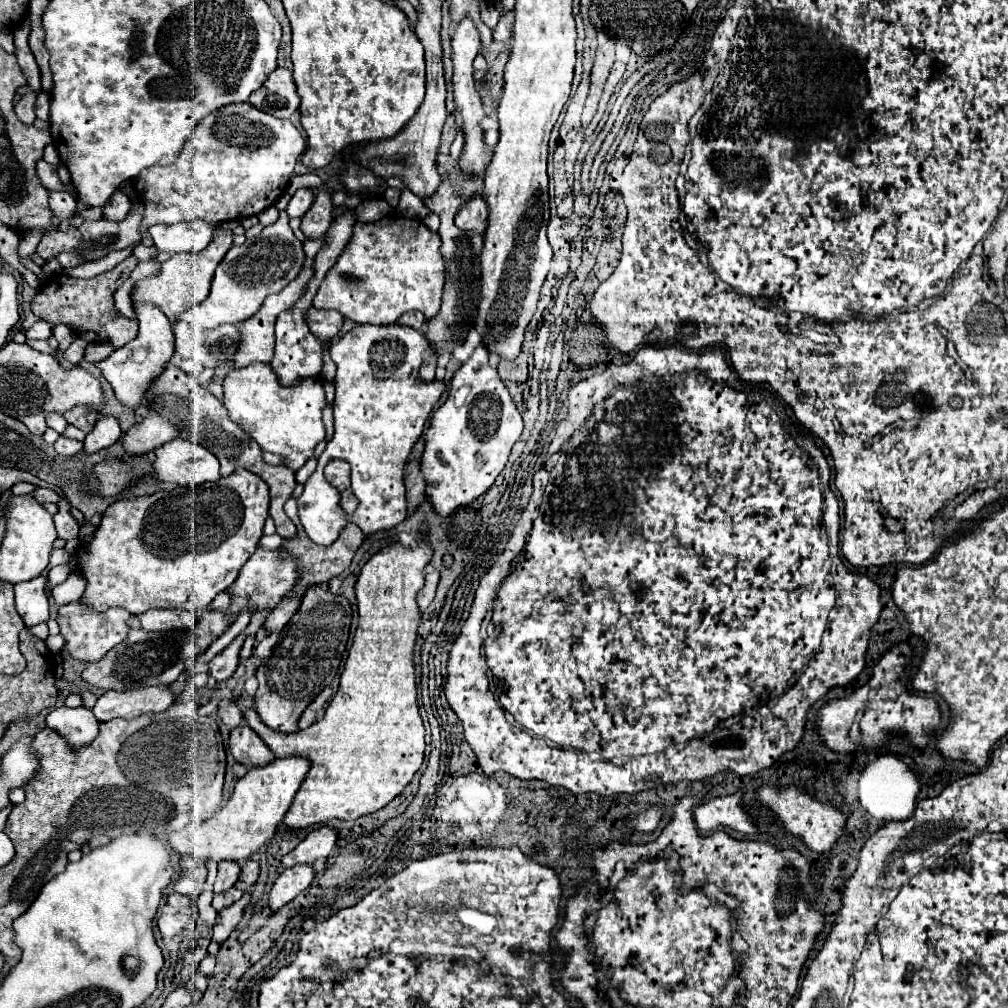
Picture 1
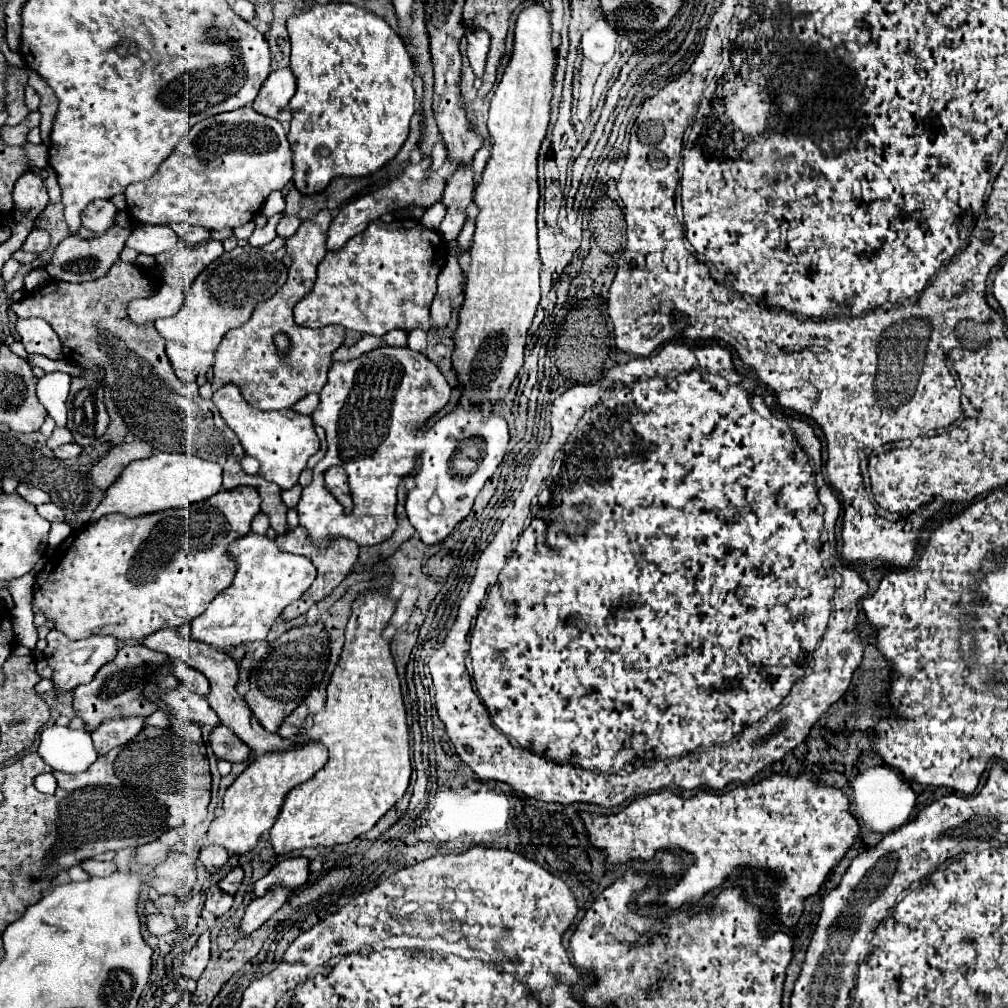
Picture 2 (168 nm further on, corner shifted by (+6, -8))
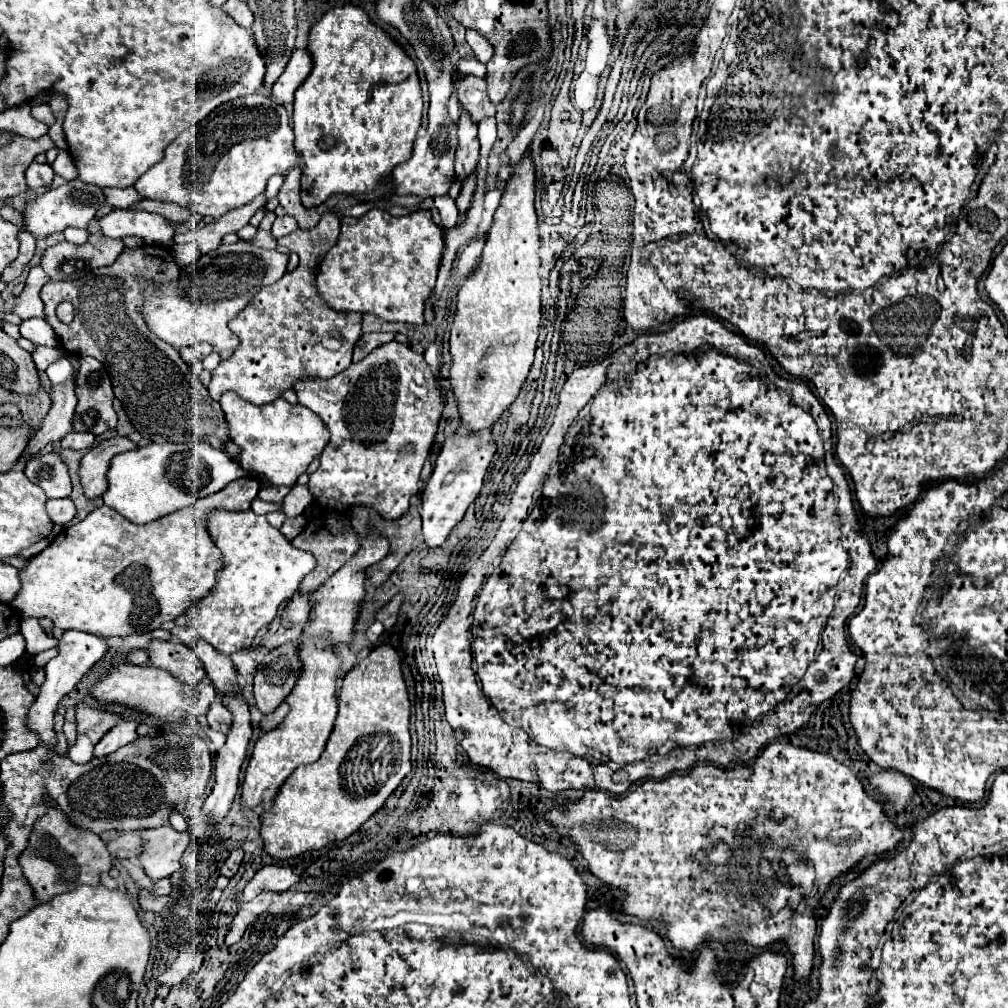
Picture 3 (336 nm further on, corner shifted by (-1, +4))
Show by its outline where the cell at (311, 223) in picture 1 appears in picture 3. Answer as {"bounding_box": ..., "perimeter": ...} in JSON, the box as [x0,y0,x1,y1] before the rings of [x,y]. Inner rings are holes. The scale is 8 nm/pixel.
{"bounding_box":[208,212,362,404],"perimeter":[[[324,212],[314,228],[298,228],[278,240],[280,246],[300,256],[300,264],[276,284],[262,288],[252,298],[252,304],[230,320],[228,326],[238,336],[240,344],[228,360],[212,370],[212,380],[208,384],[212,400],[220,400],[226,390],[232,390],[246,402],[268,404],[280,398],[284,390],[294,388],[300,380],[328,380],[352,364],[352,348],[360,338],[362,314],[334,312],[320,300],[314,288],[320,260],[324,260],[324,252],[336,244],[338,232],[340,216],[336,212]]]}

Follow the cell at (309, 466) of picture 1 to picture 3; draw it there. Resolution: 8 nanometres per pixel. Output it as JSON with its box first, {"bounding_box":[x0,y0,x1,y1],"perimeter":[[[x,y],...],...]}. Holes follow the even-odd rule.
{"bounding_box":[282,484,312,516],"perimeter":[[[296,484],[286,494],[286,498],[282,502],[282,510],[284,510],[286,516],[298,516],[298,514],[302,514],[310,506],[310,502],[312,502],[312,494],[310,494],[308,486]]]}

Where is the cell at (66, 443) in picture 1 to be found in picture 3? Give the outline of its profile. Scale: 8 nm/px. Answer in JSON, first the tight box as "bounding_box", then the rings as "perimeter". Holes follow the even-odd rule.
{"bounding_box":[60,432,94,450],"perimeter":[[[70,432],[60,440],[60,446],[70,450],[84,450],[90,448],[92,444],[94,444],[94,434],[90,432]]]}

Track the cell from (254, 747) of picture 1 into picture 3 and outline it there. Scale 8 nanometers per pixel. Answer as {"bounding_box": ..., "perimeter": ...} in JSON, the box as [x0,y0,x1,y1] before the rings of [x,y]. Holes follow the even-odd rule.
{"bounding_box":[206,700,232,734],"perimeter":[[[214,700],[206,714],[206,720],[212,730],[228,734],[228,728],[232,726],[232,712],[228,712],[228,708],[224,708],[224,704],[220,700]]]}

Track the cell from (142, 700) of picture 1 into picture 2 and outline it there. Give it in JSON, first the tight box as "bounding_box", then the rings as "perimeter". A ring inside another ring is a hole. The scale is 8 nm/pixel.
{"bounding_box":[91,718,143,756],"perimeter":[[[117,718],[107,720],[97,728],[97,732],[91,734],[93,746],[99,756],[105,756],[109,750],[127,744],[131,738],[135,738],[143,728],[143,718]]]}

